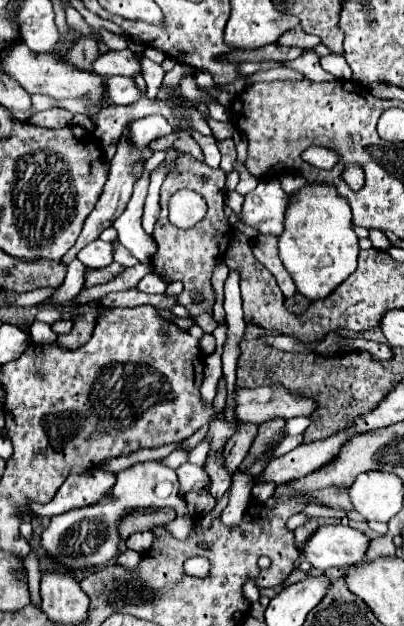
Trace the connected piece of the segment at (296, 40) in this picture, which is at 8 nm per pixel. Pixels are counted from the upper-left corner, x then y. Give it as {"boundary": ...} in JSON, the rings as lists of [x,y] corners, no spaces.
{"boundary":[[[292,30],[282,34],[278,39],[278,43],[288,47],[297,46],[304,49],[309,49],[320,44],[321,39],[316,35],[306,34],[302,30]]]}

